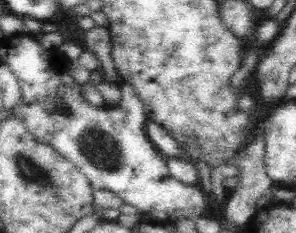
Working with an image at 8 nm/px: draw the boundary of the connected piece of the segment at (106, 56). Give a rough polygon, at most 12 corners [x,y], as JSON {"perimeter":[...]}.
{"perimeter":[[109,28],[84,33],[85,49],[99,59],[105,83],[123,87],[112,59]]}

